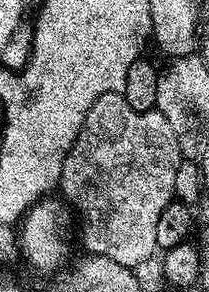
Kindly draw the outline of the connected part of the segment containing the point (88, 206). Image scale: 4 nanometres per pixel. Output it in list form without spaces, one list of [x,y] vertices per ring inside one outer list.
[[[121,91],[103,93],[91,105],[74,144],[68,149],[58,183],[63,201],[80,220],[80,236],[87,253],[101,254],[123,266],[139,268],[157,251],[155,229],[163,209],[175,199],[174,179],[184,158],[174,128],[173,121],[155,108],[131,108]]]

